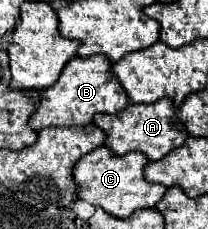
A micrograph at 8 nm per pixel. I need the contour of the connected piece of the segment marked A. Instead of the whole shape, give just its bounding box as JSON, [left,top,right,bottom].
[94,98,188,160]

